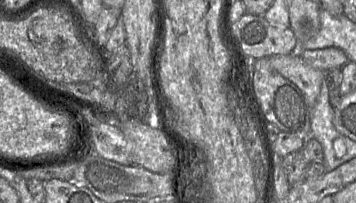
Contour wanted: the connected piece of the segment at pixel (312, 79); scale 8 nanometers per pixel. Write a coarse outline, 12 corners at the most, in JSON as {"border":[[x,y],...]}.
{"border":[[298,53],[267,58],[294,83],[313,109],[325,72]]}

